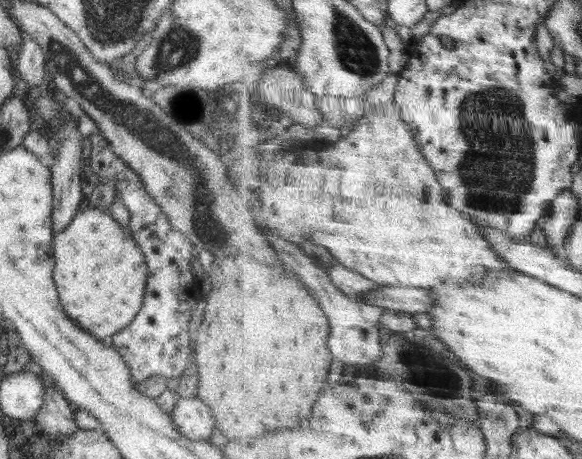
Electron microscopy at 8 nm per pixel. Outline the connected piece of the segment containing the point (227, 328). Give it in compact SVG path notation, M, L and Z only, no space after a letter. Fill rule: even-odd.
M227 255L215 257L212 291L204 296L207 301L205 315L197 325L194 346L194 363L198 367L196 397L210 407L220 441L223 435L229 439L257 439L267 433L277 433L283 427L303 427L329 385L334 358L328 344L332 321L312 295L311 288L294 270L283 273L253 257L229 257L229 261L225 257Z

